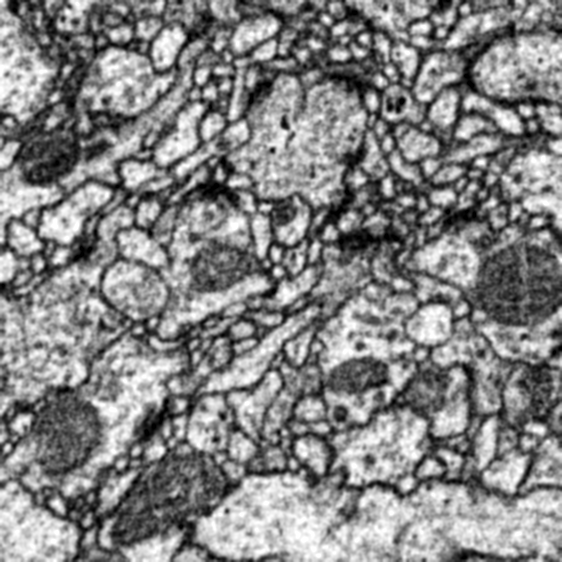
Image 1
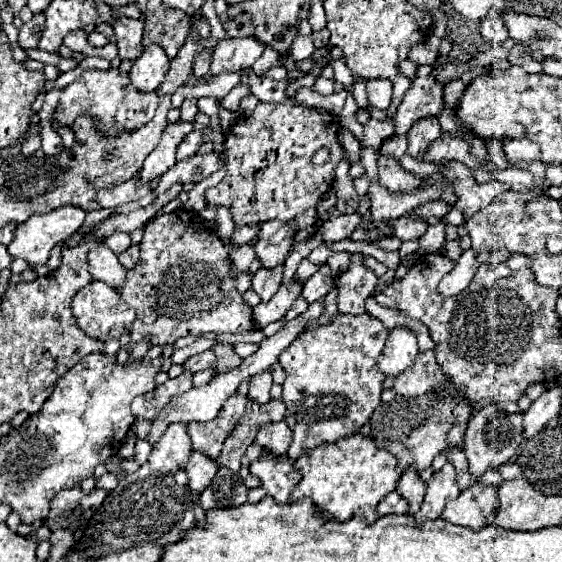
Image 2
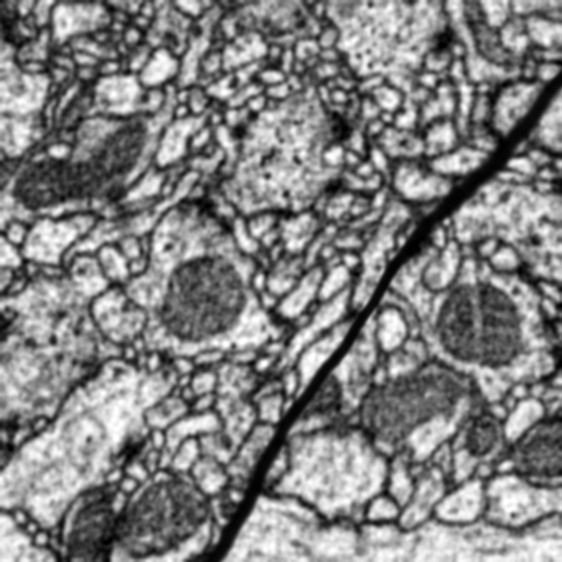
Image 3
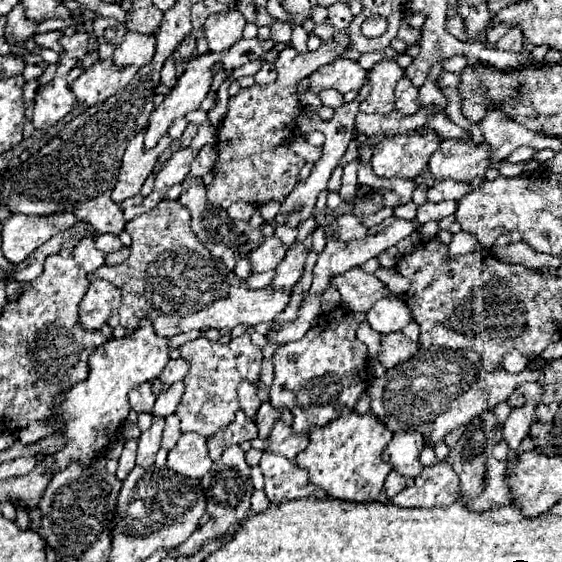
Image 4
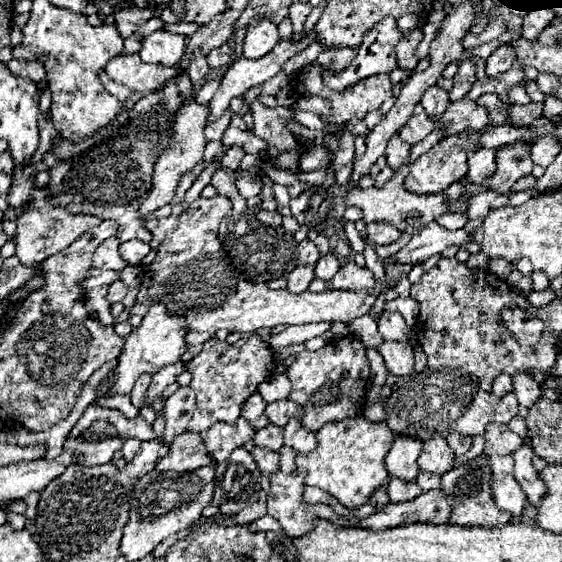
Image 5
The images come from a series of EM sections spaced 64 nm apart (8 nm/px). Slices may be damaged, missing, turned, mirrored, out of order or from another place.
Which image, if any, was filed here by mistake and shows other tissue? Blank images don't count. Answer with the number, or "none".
none

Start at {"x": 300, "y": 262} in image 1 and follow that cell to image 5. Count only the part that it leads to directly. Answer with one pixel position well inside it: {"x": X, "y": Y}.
{"x": 308, "y": 254}

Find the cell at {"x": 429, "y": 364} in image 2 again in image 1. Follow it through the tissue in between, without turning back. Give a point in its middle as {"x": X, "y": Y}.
{"x": 488, "y": 375}

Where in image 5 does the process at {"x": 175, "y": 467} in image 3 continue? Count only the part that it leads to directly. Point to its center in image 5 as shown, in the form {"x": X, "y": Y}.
{"x": 179, "y": 407}

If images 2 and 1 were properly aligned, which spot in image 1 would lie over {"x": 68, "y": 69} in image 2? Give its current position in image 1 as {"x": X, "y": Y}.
{"x": 91, "y": 47}

